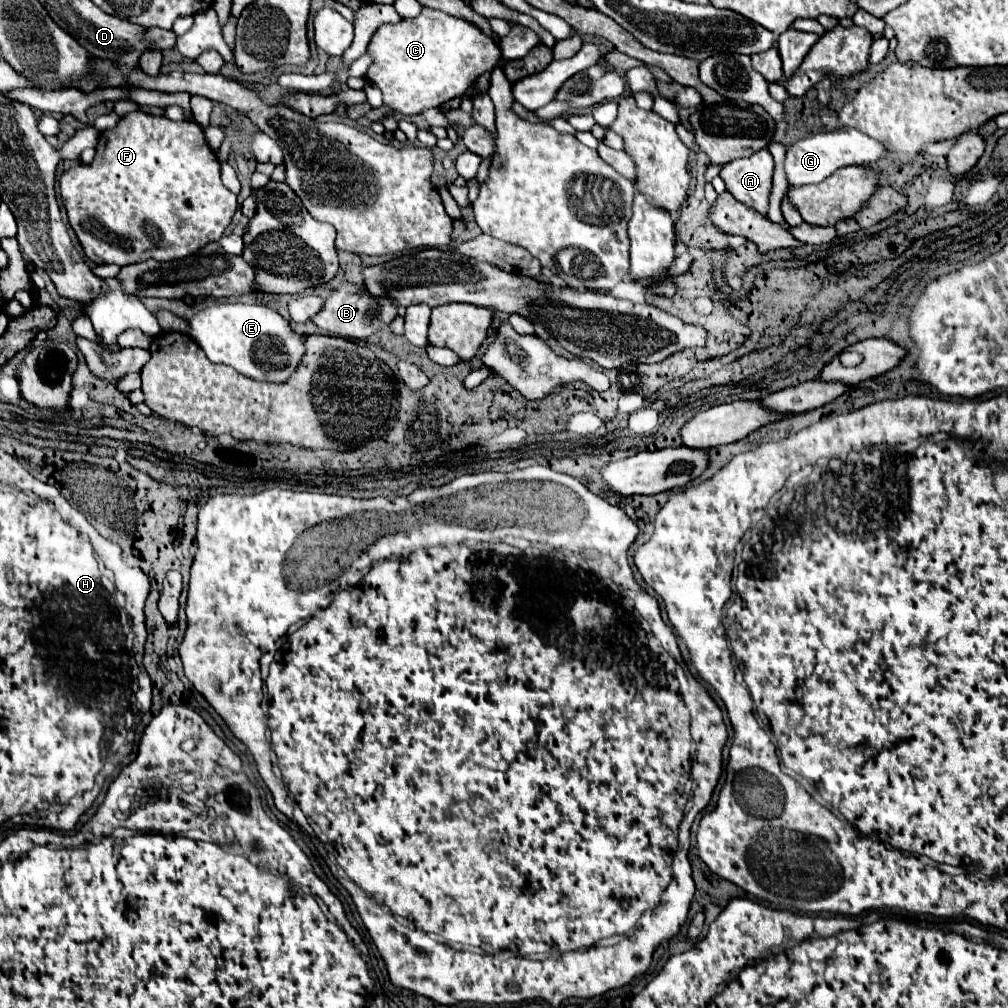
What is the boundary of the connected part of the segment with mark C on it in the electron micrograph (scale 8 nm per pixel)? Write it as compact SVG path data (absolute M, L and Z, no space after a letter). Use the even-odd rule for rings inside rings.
M422 8L416 18L380 26L368 44L368 54L374 62L366 78L382 90L384 106L406 116L462 96L478 76L494 70L500 60L498 44L478 26L432 8Z

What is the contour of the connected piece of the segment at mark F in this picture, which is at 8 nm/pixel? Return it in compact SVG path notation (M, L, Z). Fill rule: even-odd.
M142 110L120 118L112 130L100 134L92 164L74 164L62 174L60 196L86 258L94 264L118 266L136 264L148 258L168 262L190 256L222 238L238 206L236 196L220 182L220 162L206 144L204 130L192 120L172 122Z

